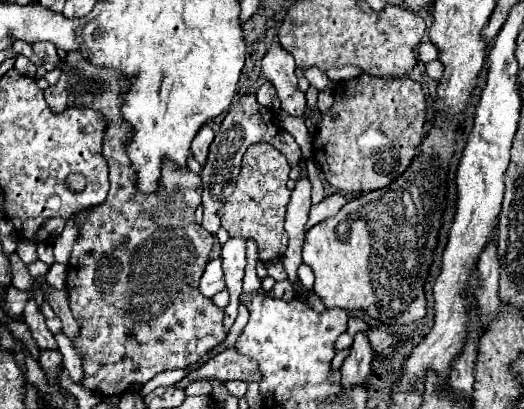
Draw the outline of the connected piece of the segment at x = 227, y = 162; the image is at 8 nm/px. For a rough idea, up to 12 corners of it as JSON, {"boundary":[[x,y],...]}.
{"boundary":[[254,94],[226,112],[202,168],[202,226],[236,188],[248,146],[268,142],[290,166],[300,146]]}

